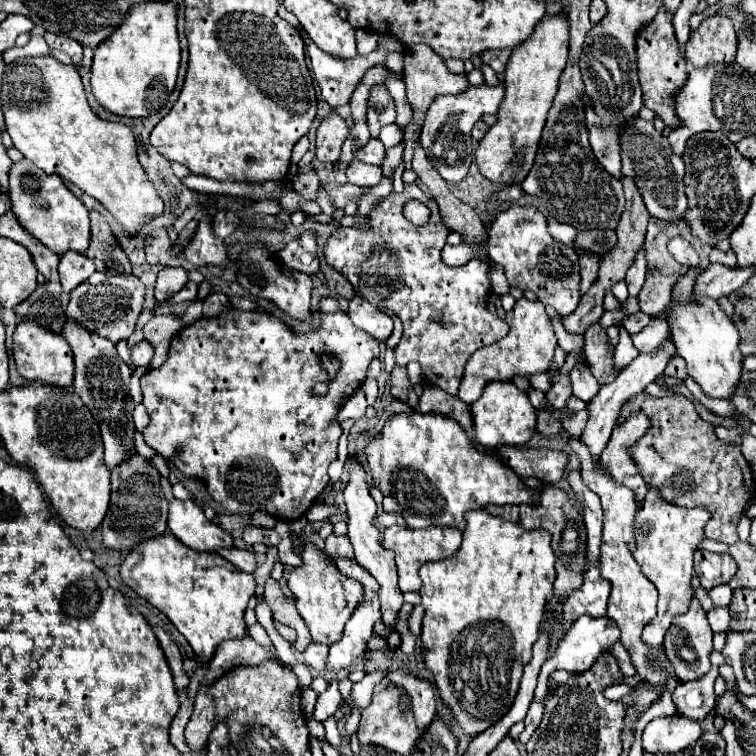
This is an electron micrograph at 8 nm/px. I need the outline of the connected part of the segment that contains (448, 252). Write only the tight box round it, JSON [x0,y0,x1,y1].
[443,244,475,266]

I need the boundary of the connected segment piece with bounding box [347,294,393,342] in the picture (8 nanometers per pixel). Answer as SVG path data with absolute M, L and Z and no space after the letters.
M355 294L355 298L349 302L347 316L351 318L351 322L357 328L365 330L367 334L375 336L381 342L385 342L391 336L391 332L393 332L391 316L387 316L381 310L377 310L373 304L365 302L359 294Z

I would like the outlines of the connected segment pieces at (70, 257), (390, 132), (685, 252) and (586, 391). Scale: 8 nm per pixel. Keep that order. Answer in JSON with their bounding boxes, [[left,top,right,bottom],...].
[[59,252,95,292],[379,124,403,148],[667,236,699,266],[571,362,599,404]]

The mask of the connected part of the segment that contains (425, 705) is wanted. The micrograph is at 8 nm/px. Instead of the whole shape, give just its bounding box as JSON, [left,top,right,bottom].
[387,668,435,736]

